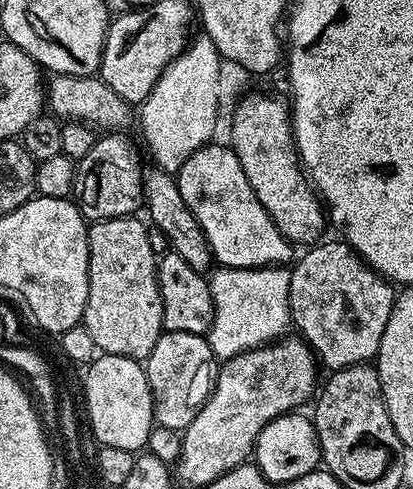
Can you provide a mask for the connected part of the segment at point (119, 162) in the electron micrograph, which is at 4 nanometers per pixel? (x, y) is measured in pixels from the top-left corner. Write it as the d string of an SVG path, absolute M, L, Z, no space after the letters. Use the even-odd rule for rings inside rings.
M107 132L96 137L93 148L78 159L75 168L73 201L84 219L103 222L107 218L130 218L144 205L143 180L145 165L139 159L139 150L123 132Z

